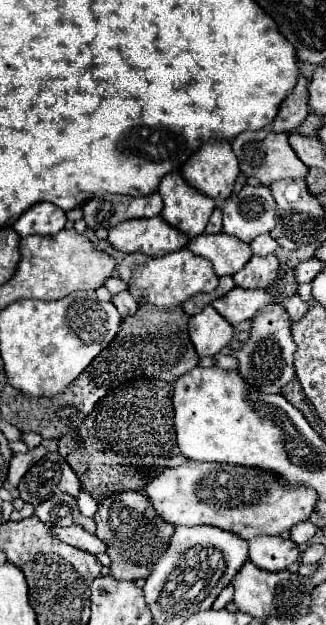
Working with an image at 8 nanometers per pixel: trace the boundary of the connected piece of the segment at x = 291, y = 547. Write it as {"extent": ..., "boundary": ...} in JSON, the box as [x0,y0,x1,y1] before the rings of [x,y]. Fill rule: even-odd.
{"extent":[249,536,299,572],"boundary":[[[257,536],[249,542],[249,560],[261,570],[281,572],[299,560],[299,548],[281,536]]]}

